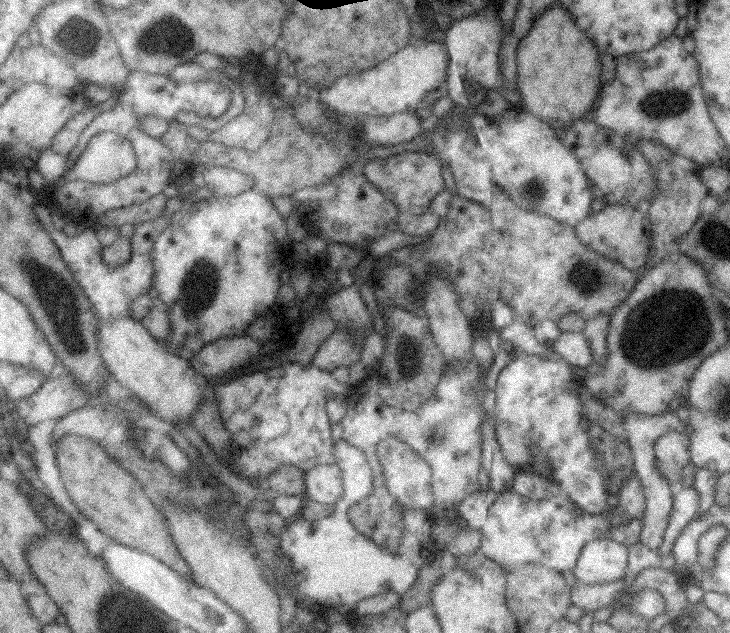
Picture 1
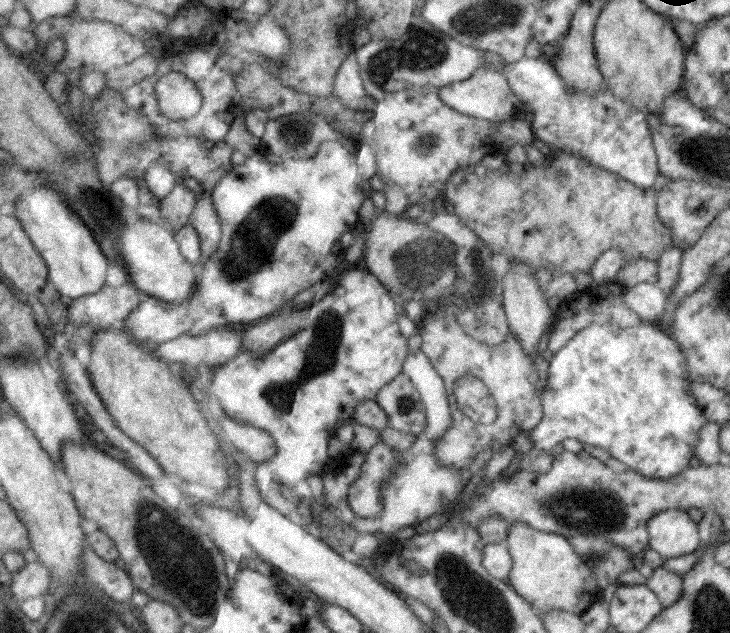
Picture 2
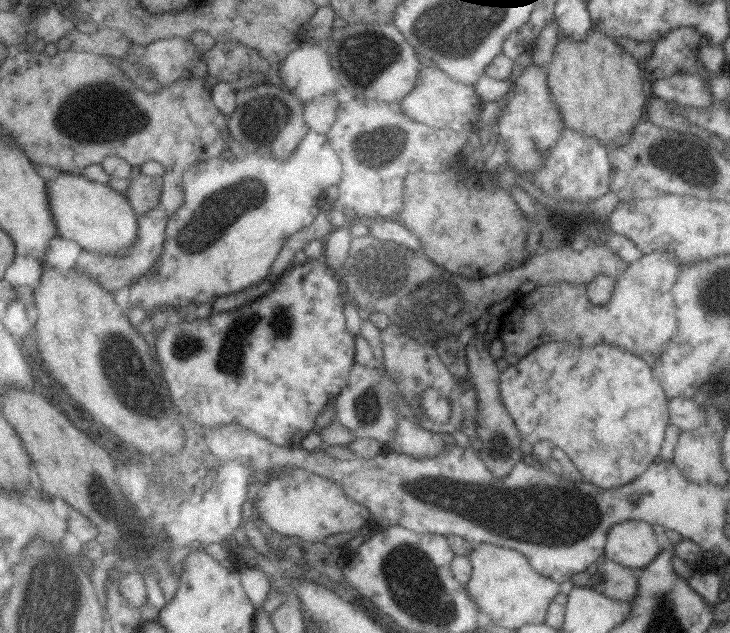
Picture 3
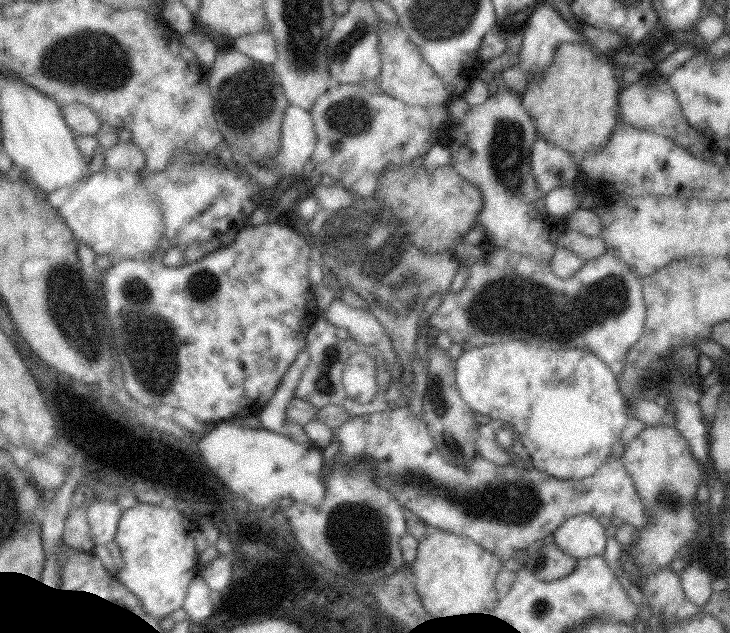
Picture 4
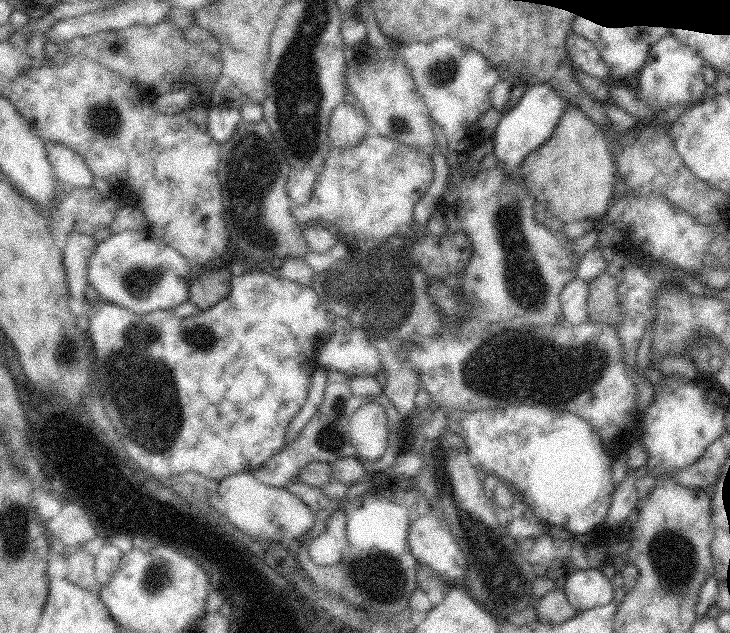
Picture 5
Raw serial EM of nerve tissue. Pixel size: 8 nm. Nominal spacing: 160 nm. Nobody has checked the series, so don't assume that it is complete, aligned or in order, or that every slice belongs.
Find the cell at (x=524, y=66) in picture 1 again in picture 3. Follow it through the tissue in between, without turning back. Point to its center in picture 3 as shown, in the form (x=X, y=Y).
(x=598, y=89)

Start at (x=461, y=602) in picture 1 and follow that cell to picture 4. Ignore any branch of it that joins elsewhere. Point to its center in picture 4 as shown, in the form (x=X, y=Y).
(x=456, y=578)

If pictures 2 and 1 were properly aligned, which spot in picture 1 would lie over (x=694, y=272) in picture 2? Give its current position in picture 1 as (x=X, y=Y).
(x=622, y=310)

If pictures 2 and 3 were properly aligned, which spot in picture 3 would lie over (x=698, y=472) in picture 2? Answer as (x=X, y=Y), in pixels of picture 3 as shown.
(x=653, y=477)

